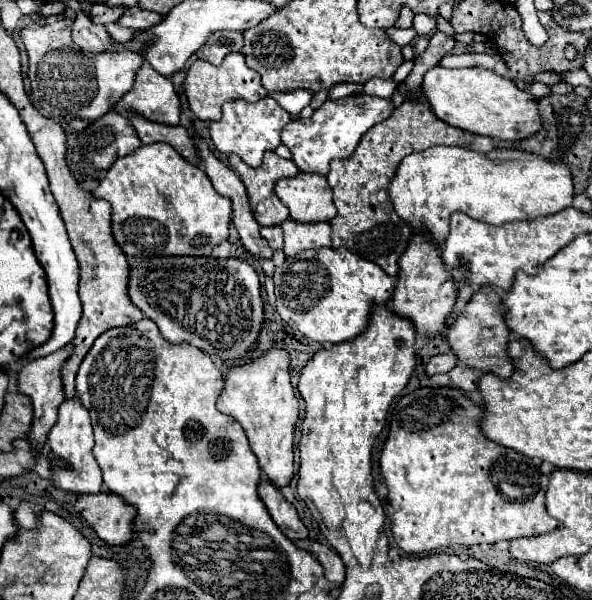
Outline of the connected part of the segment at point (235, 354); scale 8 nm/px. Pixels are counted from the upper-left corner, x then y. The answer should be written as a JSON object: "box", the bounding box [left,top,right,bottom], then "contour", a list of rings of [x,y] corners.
{"box":[129,257,263,361],"contour":[[[153,257],[151,261],[129,263],[129,297],[143,315],[157,323],[161,335],[177,345],[193,345],[221,361],[243,359],[259,339],[263,327],[263,299],[259,275],[247,261],[213,257]]]}

